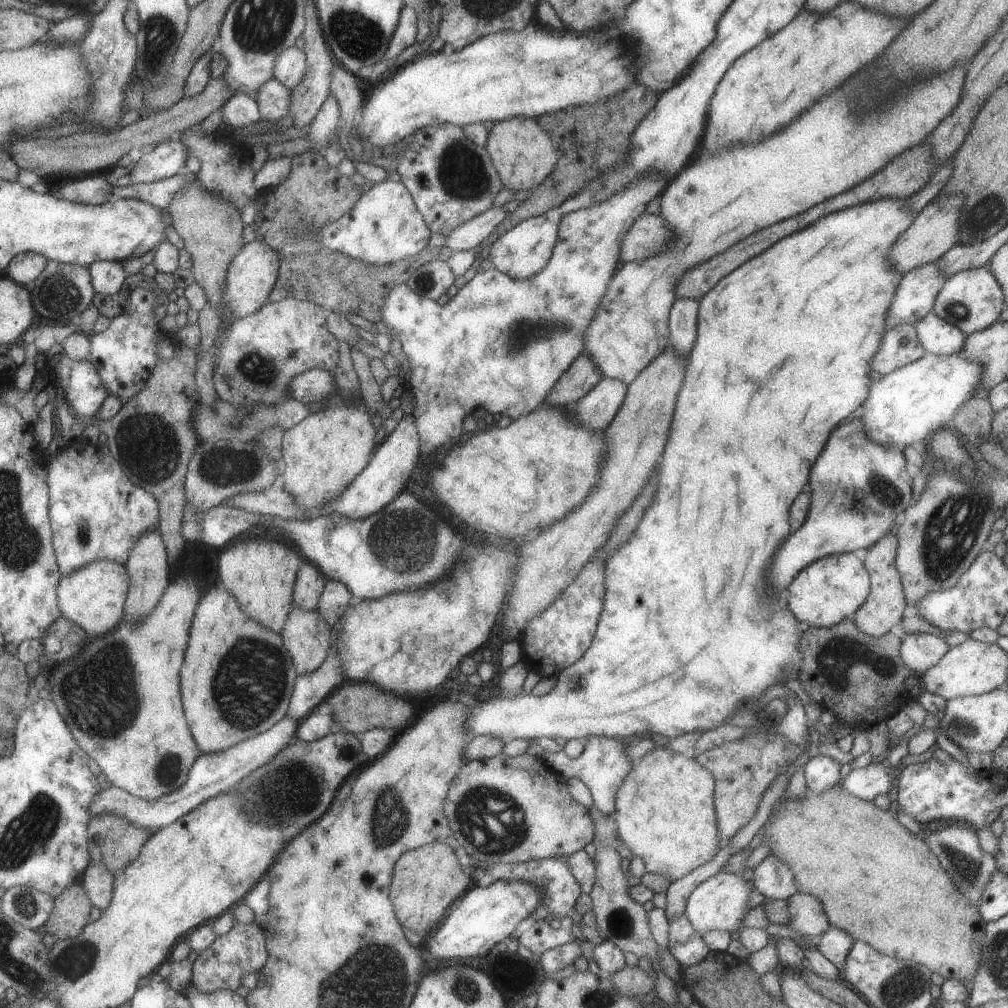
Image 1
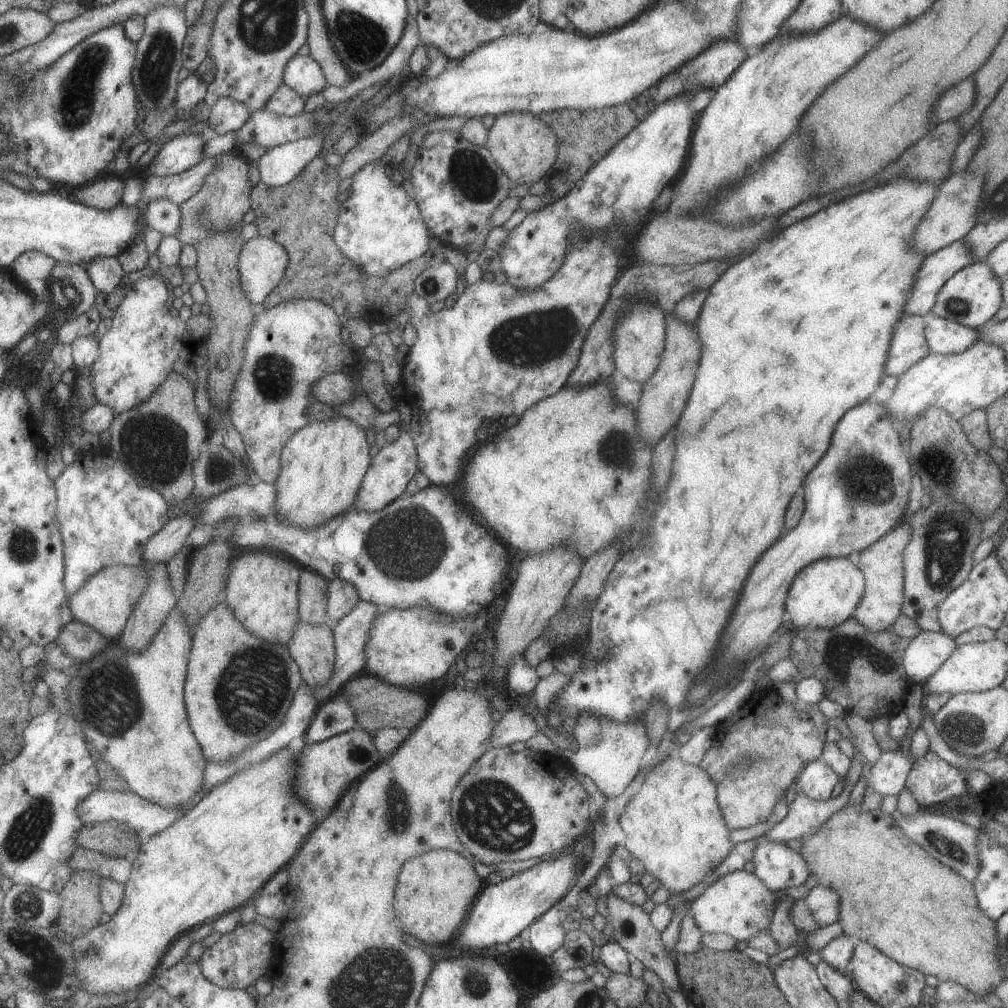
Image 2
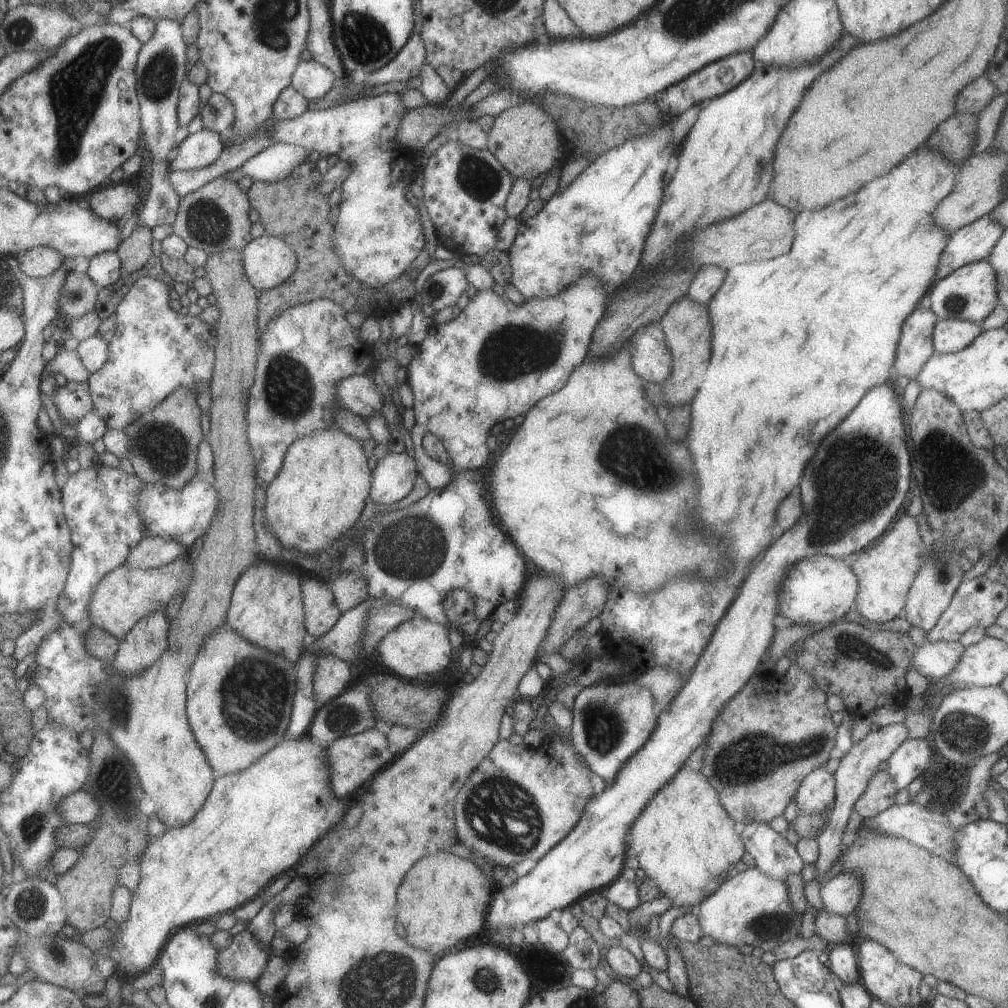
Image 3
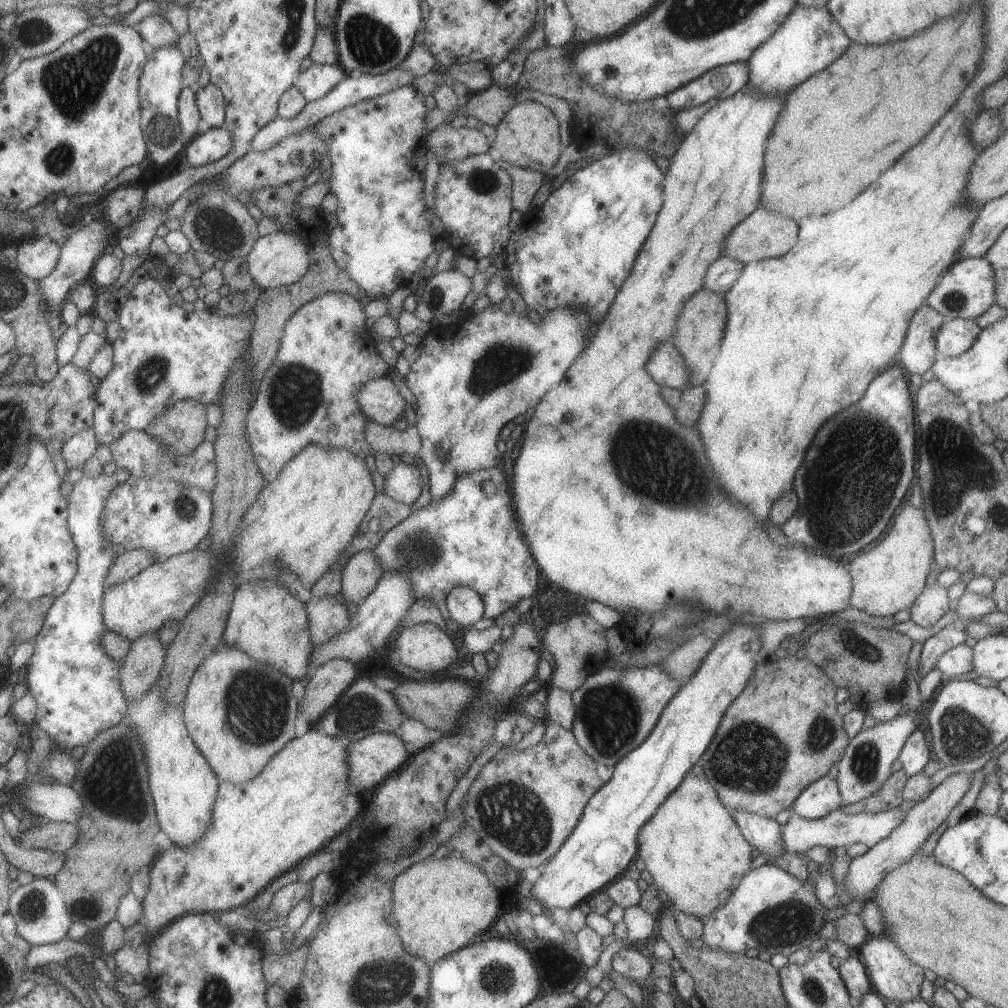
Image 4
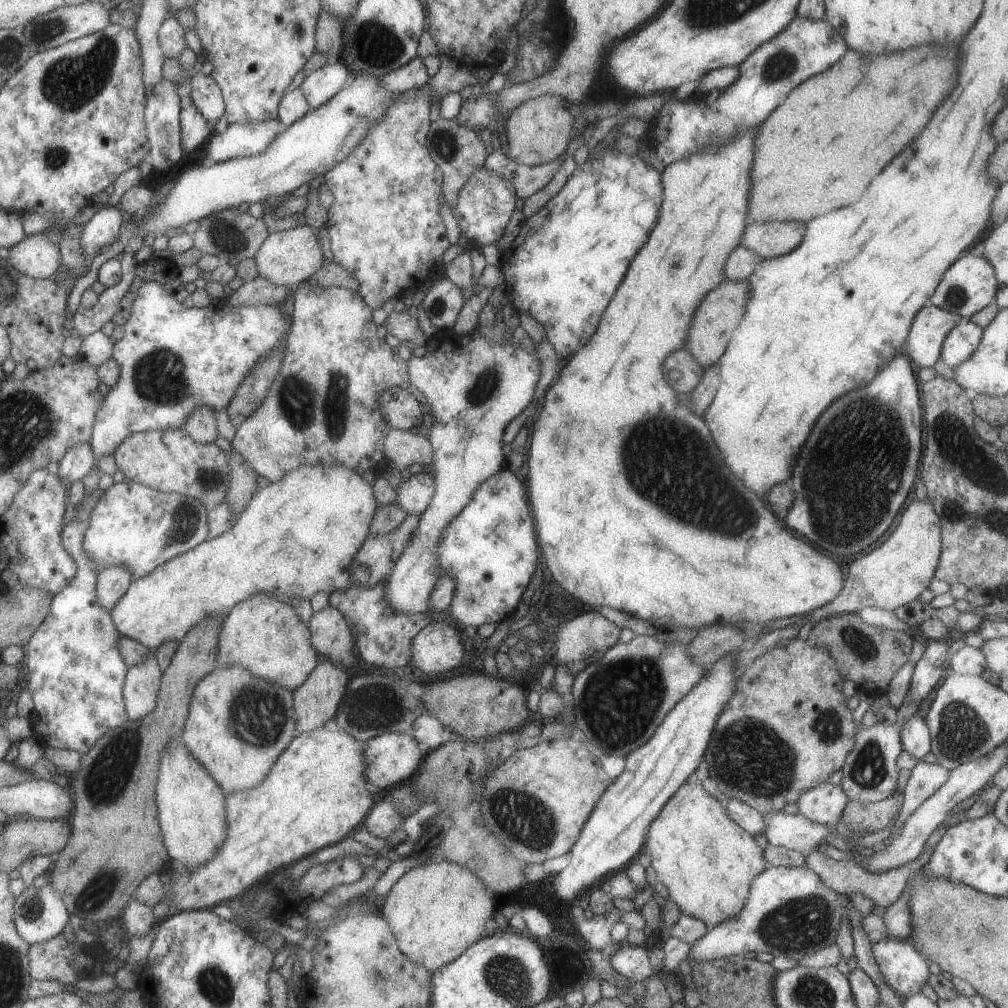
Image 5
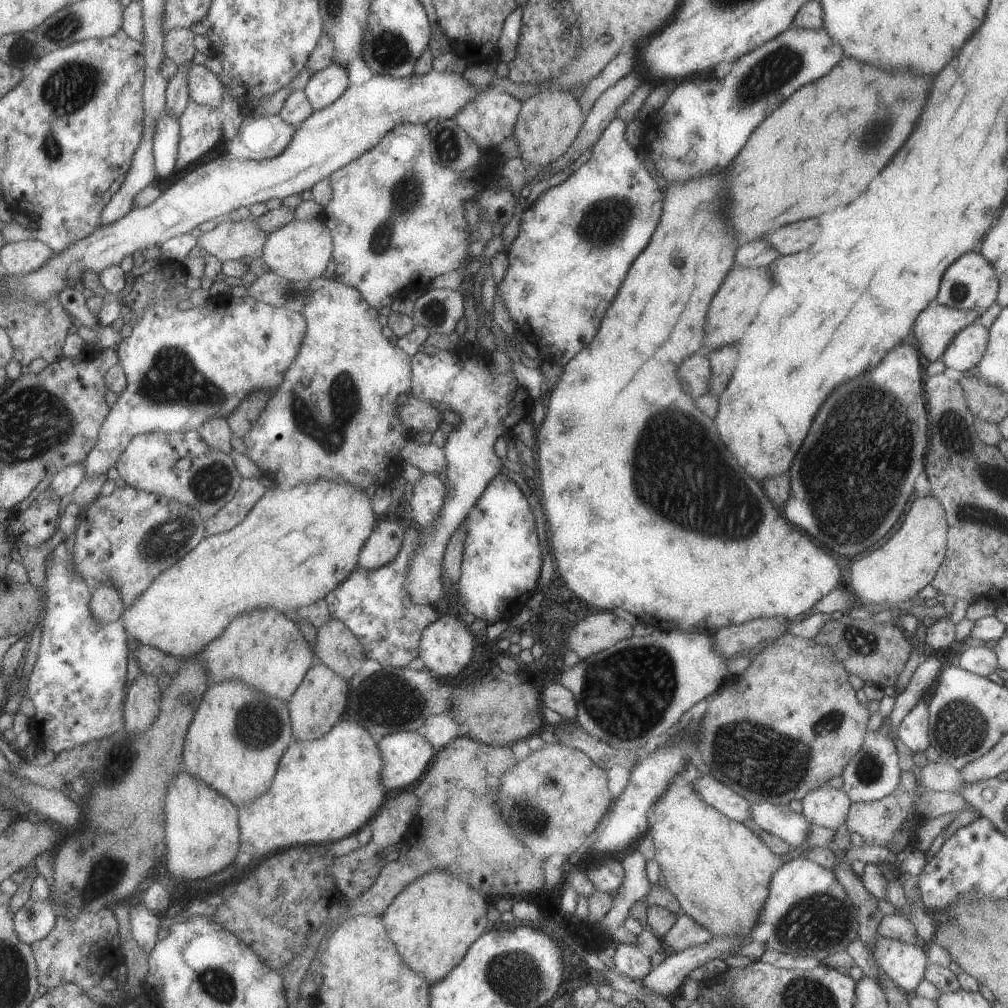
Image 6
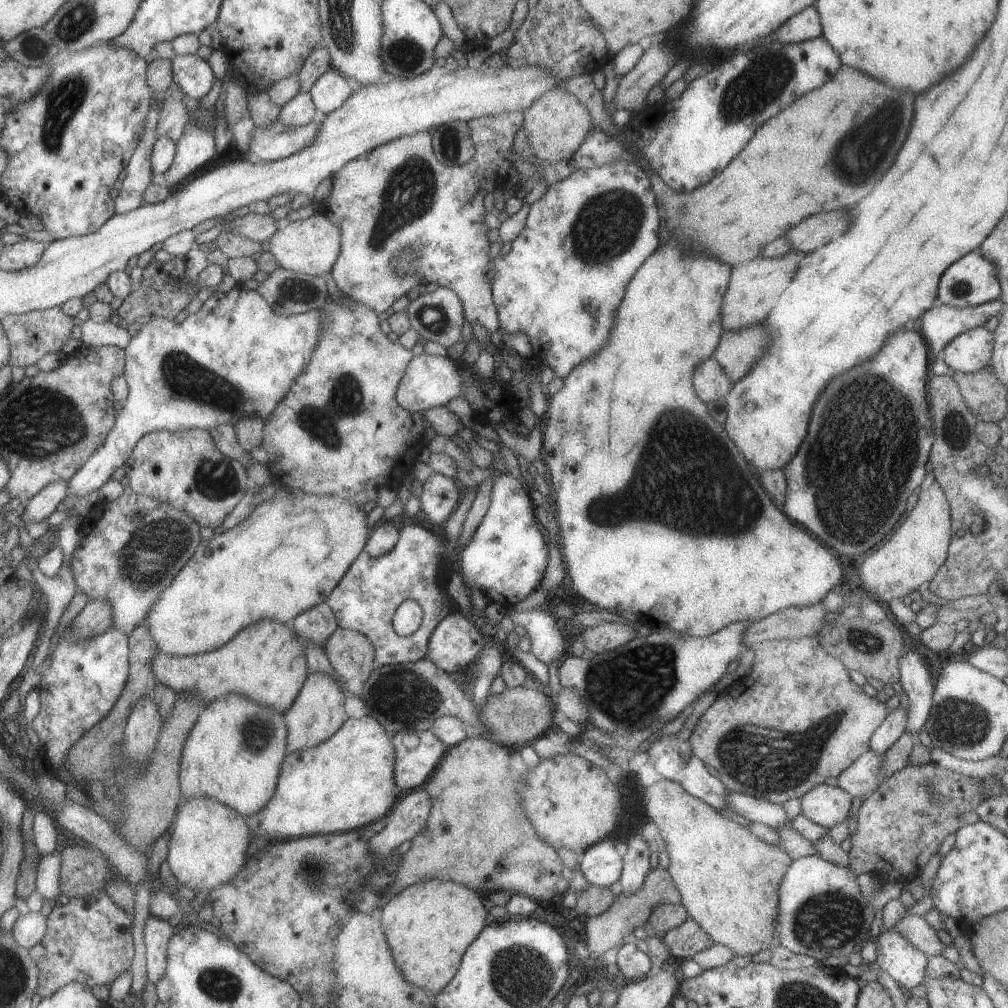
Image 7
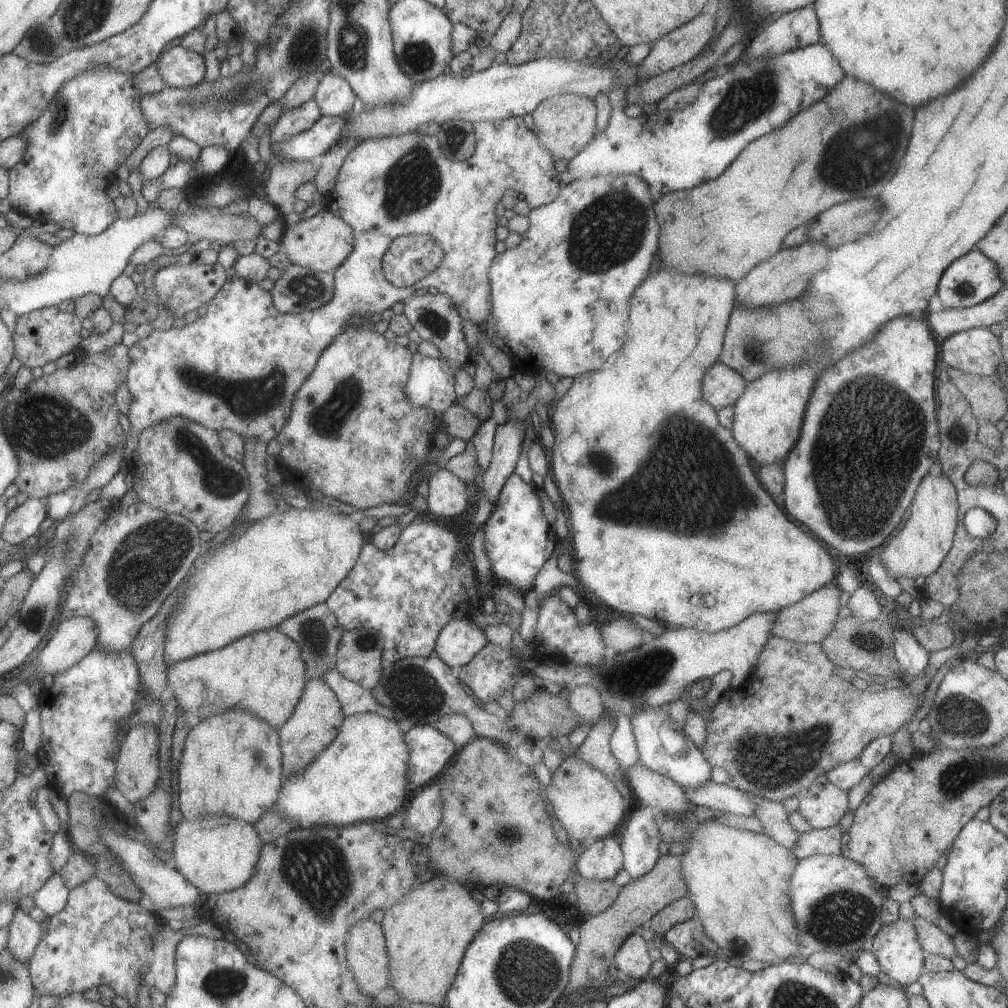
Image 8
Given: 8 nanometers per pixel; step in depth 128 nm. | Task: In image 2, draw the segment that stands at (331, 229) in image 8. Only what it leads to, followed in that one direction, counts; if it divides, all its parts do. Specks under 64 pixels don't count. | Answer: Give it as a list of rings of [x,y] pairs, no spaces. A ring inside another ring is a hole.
[[[260,235],[249,239],[242,246],[238,259],[240,284],[246,298],[259,308],[280,284],[288,267],[288,252],[279,242]]]

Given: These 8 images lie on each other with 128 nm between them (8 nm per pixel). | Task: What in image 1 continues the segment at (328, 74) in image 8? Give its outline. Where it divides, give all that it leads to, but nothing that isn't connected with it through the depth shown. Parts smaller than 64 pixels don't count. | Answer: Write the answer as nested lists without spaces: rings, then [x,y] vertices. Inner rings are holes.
[[[296,46],[286,48],[276,59],[273,76],[286,88],[294,89],[306,73],[306,58],[303,50]]]

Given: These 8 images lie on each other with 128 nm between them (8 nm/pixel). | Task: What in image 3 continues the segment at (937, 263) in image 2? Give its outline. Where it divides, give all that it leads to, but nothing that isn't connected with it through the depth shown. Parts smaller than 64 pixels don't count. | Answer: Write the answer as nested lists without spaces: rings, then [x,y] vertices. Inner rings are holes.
[[[992,212],[959,228],[940,254],[938,274],[934,281],[962,266],[988,258],[994,245],[1001,239],[1003,230],[1004,226],[992,216]]]

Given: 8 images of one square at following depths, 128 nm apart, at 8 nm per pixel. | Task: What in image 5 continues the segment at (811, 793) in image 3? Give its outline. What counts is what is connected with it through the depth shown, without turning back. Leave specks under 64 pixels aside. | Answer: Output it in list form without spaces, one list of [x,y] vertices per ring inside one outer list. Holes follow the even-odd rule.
[[[825,782],[800,795],[797,800],[799,812],[808,820],[826,826],[838,824],[849,798],[840,785]]]

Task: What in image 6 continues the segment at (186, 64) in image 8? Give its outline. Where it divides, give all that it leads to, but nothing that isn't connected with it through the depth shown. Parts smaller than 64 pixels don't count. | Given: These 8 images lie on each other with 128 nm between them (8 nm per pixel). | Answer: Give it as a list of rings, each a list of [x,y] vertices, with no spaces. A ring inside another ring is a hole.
[[[190,62],[188,68],[188,88],[190,98],[196,103],[208,108],[219,108],[224,96],[223,82],[205,65]]]

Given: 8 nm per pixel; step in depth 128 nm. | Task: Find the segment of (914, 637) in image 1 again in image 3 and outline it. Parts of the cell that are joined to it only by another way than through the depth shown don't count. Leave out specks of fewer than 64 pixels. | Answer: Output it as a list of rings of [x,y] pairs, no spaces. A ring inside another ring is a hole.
[[[943,641],[926,642],[922,644],[922,648],[915,651],[912,656],[911,666],[914,666],[922,676],[926,676],[935,682],[945,676],[948,676],[962,655],[965,646],[960,641]]]

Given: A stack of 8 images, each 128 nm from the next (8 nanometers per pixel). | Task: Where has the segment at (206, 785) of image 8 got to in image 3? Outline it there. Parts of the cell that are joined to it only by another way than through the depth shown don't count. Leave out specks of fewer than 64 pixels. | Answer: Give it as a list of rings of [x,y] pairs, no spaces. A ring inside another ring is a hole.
[[[227,622],[204,640],[187,679],[187,715],[213,770],[223,775],[242,772],[285,740],[295,686],[295,664],[248,642]]]

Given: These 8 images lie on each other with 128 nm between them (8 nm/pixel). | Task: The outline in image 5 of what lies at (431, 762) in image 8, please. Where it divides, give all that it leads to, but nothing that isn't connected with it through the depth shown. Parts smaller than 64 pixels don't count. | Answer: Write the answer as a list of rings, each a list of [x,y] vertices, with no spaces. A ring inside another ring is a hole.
[[[386,733],[365,742],[366,780],[374,790],[393,788],[408,778],[412,778],[419,770],[425,755],[422,748],[409,733]],[[397,784],[397,785],[396,785]]]

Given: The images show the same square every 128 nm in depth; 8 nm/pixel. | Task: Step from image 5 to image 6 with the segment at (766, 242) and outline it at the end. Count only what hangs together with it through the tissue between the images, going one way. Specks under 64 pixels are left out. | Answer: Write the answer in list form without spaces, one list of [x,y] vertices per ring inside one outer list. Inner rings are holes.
[[[804,220],[782,226],[763,239],[772,244],[780,255],[790,255],[808,248],[818,238],[818,232],[818,220]]]

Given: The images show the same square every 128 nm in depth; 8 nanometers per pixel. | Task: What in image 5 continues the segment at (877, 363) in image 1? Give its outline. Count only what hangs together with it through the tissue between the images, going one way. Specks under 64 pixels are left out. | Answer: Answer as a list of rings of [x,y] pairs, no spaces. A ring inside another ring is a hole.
[[[926,305],[914,317],[906,342],[906,355],[918,368],[933,367],[941,358],[942,345],[948,333],[962,316],[938,306]]]

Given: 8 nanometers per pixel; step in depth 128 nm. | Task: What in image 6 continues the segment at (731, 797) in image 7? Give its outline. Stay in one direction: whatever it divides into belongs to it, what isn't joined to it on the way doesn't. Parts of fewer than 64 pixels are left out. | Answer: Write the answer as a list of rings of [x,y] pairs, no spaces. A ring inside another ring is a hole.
[[[770,802],[750,804],[750,816],[762,830],[780,836],[792,849],[806,843],[810,834],[810,823],[803,813],[792,811],[788,805],[775,805]]]

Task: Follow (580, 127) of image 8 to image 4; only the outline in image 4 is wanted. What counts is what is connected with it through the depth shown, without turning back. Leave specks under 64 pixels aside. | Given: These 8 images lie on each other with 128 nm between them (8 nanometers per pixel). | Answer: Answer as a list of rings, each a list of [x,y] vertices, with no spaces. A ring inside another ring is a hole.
[[[530,99],[519,101],[495,128],[496,139],[491,149],[508,164],[542,172],[546,176],[558,162],[562,151],[558,119],[554,112],[542,103]]]

